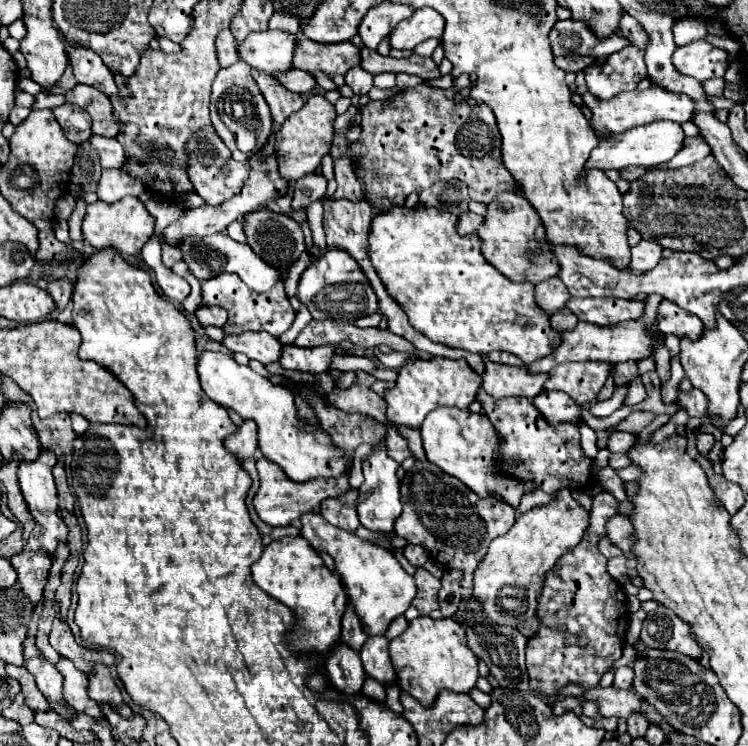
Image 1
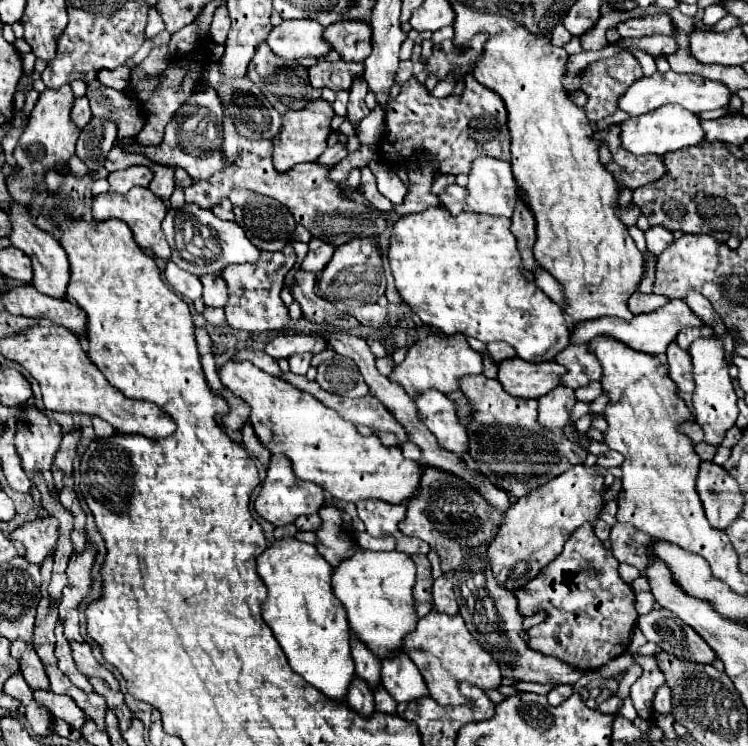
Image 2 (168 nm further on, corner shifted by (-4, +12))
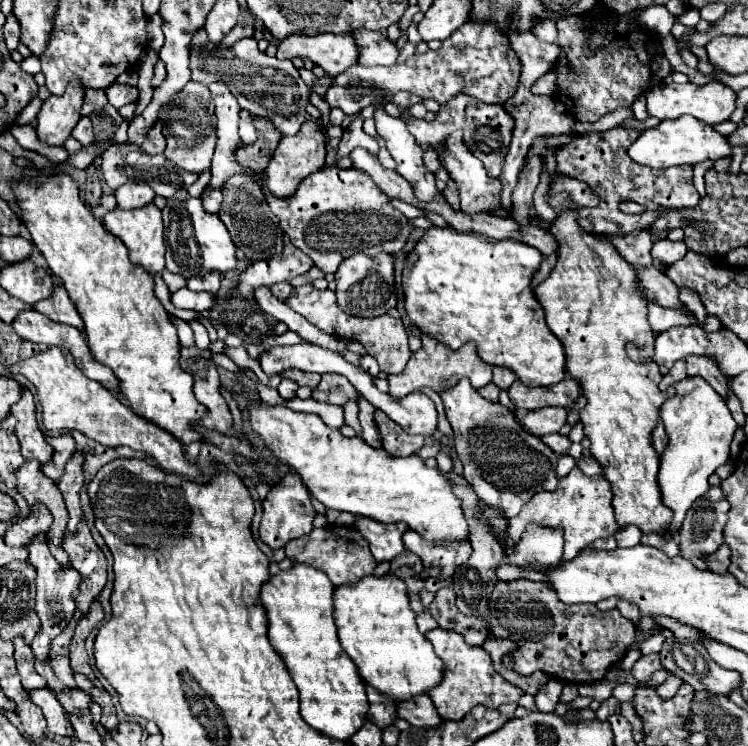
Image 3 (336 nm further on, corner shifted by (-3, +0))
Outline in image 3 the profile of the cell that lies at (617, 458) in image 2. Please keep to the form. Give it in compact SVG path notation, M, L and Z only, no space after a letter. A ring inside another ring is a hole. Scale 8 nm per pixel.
M580 458L578 460L578 466L588 474L588 476L594 476L594 474L602 474L602 468L600 468L600 464L596 464L596 460L592 460L592 458Z

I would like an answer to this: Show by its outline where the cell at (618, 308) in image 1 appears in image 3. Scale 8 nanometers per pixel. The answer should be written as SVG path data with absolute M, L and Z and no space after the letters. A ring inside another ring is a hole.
M647 304L648 322L652 330L664 332L670 330L672 326L690 326L696 324L696 316L688 310L677 310L674 308L664 308L658 304Z

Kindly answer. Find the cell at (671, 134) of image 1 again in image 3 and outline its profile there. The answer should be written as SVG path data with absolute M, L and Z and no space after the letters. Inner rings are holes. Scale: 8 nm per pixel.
M682 116L676 120L662 120L656 128L644 130L640 138L630 146L628 150L630 158L638 164L650 166L650 168L670 168L680 164L698 164L704 160L720 160L720 158L732 158L732 144L726 136L714 130L714 126L696 120L694 116Z

